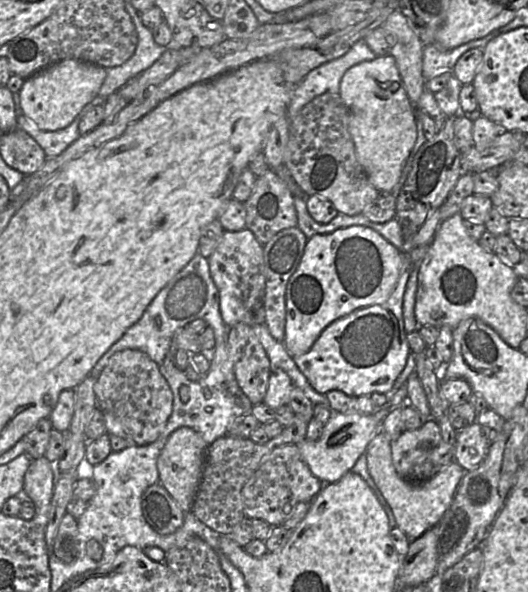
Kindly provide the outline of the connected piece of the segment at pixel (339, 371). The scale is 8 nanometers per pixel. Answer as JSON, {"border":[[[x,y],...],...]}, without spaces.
{"border":[[[438,208],[427,217],[412,238],[405,240],[401,249],[401,273],[384,303],[358,309],[336,320],[320,334],[309,351],[292,356],[315,391],[326,394],[339,390],[348,396],[370,396],[374,392],[386,394],[391,390],[411,353],[403,321],[404,292],[414,269],[409,253],[413,248],[430,243],[439,225]]]}

